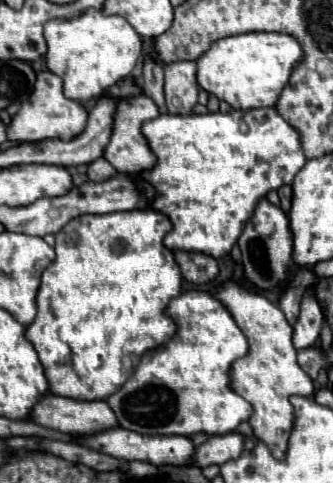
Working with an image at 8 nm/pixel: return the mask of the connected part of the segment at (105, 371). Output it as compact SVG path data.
M134 209L134 211L122 211L122 213L106 213L106 215L82 215L76 217L74 221L70 221L58 235L56 235L56 259L44 269L42 273L42 283L36 295L36 305L38 305L38 315L36 319L26 327L26 339L34 345L40 363L44 367L46 379L48 379L48 391L52 395L60 395L60 397L74 397L76 401L104 401L108 399L112 393L116 393L124 381L128 379L128 375L134 371L134 367L138 365L140 357L144 355L144 351L154 349L162 343L166 343L174 333L176 333L176 325L174 321L164 313L166 305L170 299L174 299L176 295L180 295L182 289L182 277L180 277L180 269L172 257L172 251L168 251L162 245L164 235L172 229L172 223L166 215L154 211L154 209Z

